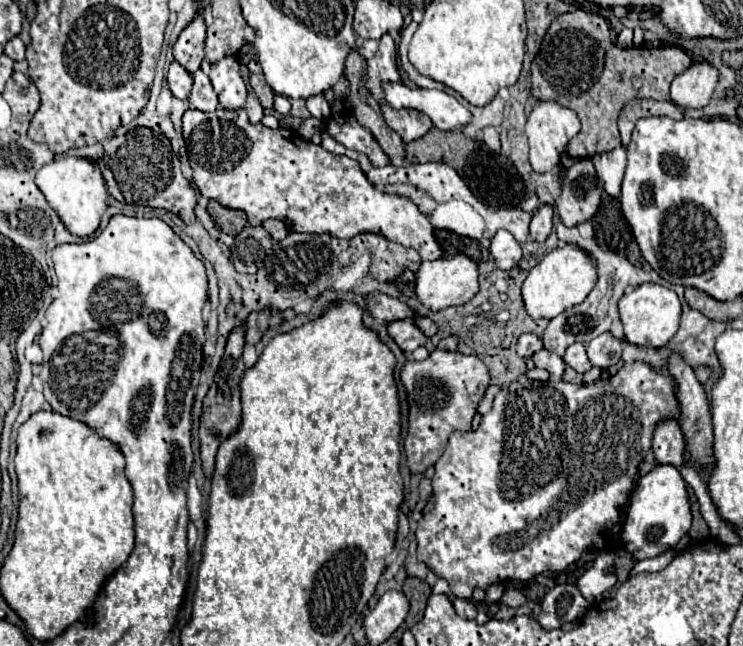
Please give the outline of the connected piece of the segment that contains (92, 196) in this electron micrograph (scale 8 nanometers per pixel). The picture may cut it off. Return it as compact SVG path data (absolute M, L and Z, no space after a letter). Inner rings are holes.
M60 156L52 160L50 164L46 164L36 174L36 182L42 194L46 196L48 204L58 212L60 220L72 234L90 236L96 232L96 228L100 226L100 218L108 206L106 204L108 200L106 182L96 162L88 158L78 158L78 156L70 156L70 158Z

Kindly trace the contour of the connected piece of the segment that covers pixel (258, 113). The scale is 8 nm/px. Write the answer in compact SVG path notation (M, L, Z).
M250 92L248 94L248 102L246 102L246 108L244 108L246 112L248 112L248 118L250 118L250 122L260 122L262 120L262 114L264 114L264 108L262 108L262 104L258 102L258 96L254 94L254 92Z

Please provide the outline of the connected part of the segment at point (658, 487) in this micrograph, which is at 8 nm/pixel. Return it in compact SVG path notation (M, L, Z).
M656 464L646 476L642 476L630 496L630 508L624 522L624 546L636 558L644 560L658 556L664 550L676 548L676 544L688 534L692 526L690 500L686 492L686 482L678 468L672 464Z

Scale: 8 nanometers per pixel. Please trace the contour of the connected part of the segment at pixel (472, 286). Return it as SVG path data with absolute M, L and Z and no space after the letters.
M464 254L450 256L450 258L438 258L438 260L432 260L432 262L428 260L428 262L422 262L420 268L418 268L416 296L432 312L442 310L442 308L450 308L450 306L460 306L460 304L470 302L478 294L478 290L480 290L478 276L480 276L478 264Z

